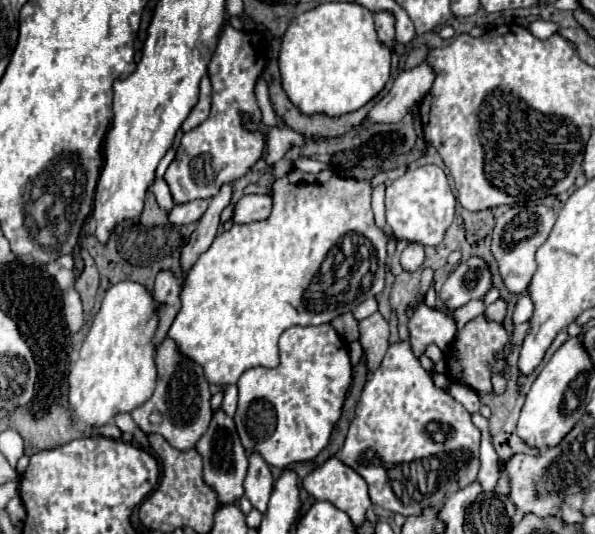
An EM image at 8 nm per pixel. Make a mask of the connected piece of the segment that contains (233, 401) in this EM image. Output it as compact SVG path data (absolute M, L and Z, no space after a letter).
M230 384L230 386L226 386L226 390L224 390L222 410L224 410L228 416L232 416L232 414L236 412L236 406L238 406L238 388L236 388L236 384Z

